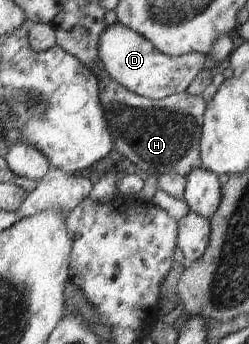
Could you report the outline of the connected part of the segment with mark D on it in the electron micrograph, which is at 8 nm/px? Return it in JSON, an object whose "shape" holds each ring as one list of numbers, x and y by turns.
{"shape":[[119,22,106,27,100,38,98,57,105,67,104,71,120,86,147,99,160,100,186,92,189,84,205,68,205,55,191,52,180,56,166,56,141,34,133,32]]}

